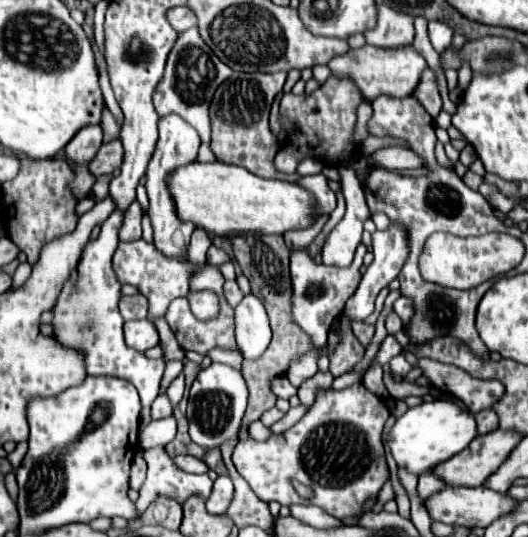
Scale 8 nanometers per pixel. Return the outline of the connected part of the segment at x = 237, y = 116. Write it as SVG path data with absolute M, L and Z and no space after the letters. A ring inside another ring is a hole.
M232 73L228 81L224 81L210 105L212 119L212 151L218 161L240 165L260 177L284 179L284 181L300 181L298 173L286 175L274 167L274 157L278 153L278 139L268 129L268 113L276 93L282 91L286 81L286 73Z

